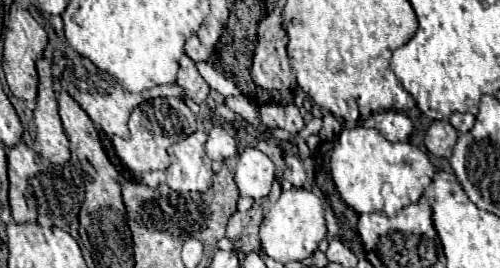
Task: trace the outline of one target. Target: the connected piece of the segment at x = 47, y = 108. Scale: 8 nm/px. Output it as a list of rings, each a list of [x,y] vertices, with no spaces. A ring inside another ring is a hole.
[[[40,58],[36,62],[40,86],[38,86],[38,102],[34,110],[36,124],[36,140],[40,144],[40,154],[48,158],[52,164],[64,164],[70,160],[68,138],[64,134],[62,120],[58,116],[58,102],[52,90],[52,70],[50,60]]]

